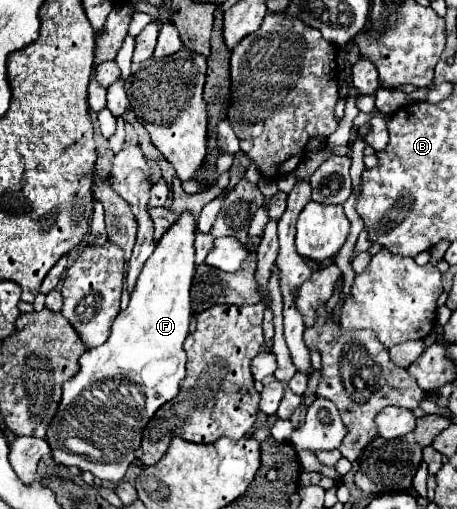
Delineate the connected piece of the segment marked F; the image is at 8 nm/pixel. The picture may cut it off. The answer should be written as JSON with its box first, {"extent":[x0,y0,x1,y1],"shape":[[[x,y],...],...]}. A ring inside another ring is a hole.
{"extent":[45,212,195,482],"shape":[[[185,212],[179,222],[167,230],[167,234],[157,242],[155,252],[145,262],[137,284],[131,292],[129,306],[119,312],[111,324],[107,342],[97,348],[85,350],[79,358],[77,374],[63,384],[63,396],[59,408],[51,420],[45,440],[53,452],[53,460],[65,468],[79,468],[81,472],[91,472],[99,480],[121,482],[127,468],[135,462],[141,436],[153,414],[179,392],[179,382],[185,376],[185,350],[183,342],[189,334],[191,318],[191,282],[195,276],[195,218]]]}

